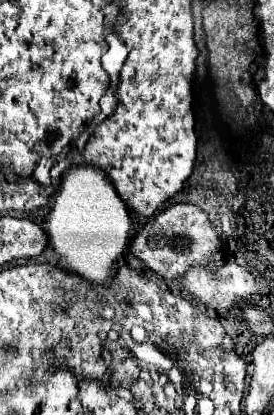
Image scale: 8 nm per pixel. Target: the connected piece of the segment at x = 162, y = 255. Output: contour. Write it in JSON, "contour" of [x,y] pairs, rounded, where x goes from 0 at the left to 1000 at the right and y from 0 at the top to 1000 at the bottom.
{"contour":[[[642,489],[555,523],[526,552],[482,576],[474,605],[526,629],[599,677],[672,663],[693,643],[737,643],[774,629],[774,614],[803,600],[810,576],[774,547],[766,523],[715,494]]]}

